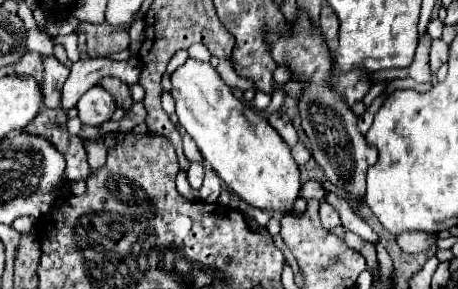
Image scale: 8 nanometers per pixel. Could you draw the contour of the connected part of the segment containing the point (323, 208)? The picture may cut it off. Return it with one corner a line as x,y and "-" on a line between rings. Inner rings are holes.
326,201
320,205
320,219
322,219
322,225
324,225
326,229
334,229
334,227
340,225
340,215
338,215
338,211
336,211
332,205
328,205

